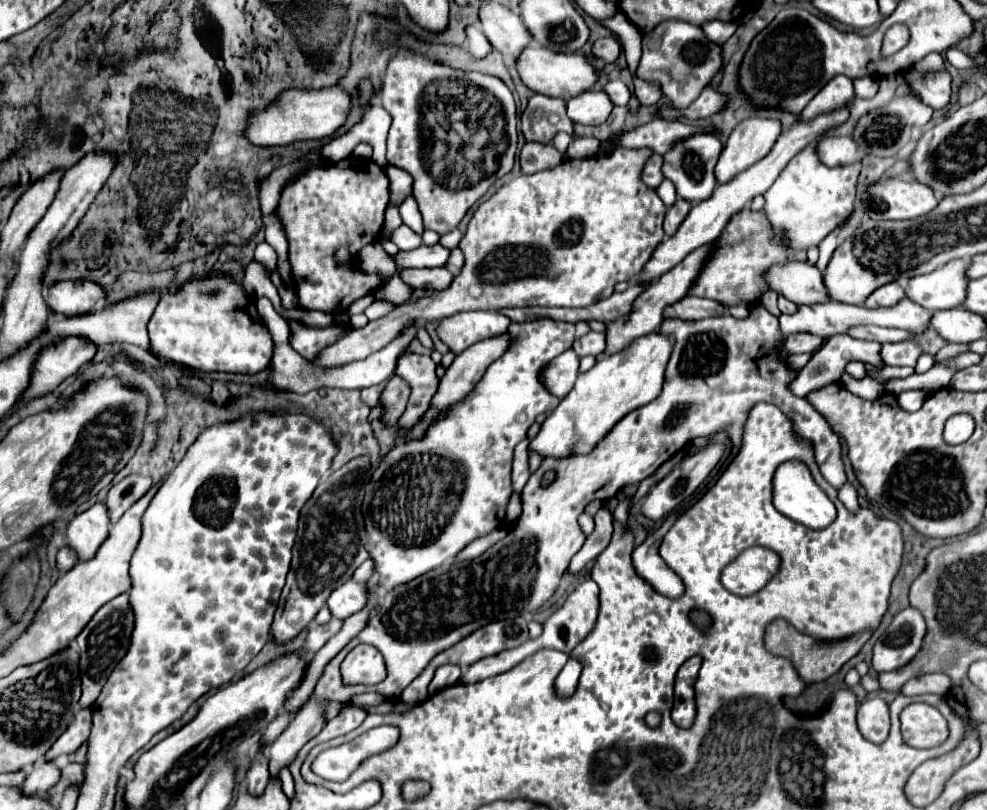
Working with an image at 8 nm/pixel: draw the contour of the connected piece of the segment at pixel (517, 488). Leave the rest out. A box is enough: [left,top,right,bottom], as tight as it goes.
[512,439,530,493]

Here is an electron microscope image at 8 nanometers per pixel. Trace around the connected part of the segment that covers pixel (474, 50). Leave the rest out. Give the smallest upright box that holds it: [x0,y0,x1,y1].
[466,25,492,59]

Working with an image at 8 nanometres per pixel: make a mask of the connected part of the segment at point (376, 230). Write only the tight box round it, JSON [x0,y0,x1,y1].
[276,147,390,315]

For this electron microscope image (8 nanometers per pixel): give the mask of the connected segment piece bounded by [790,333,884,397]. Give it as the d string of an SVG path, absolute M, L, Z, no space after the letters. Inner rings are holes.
M840 333L840 335L832 335L826 339L826 343L822 343L822 347L812 355L812 359L806 363L806 367L800 371L798 379L794 379L794 383L790 385L790 389L794 389L794 395L798 397L806 397L810 391L822 389L826 385L832 385L836 381L840 381L840 375L844 373L844 367L850 361L862 361L866 365L872 367L884 367L882 359L878 359L878 351L880 351L880 343L876 341L860 341L850 337L848 333Z

